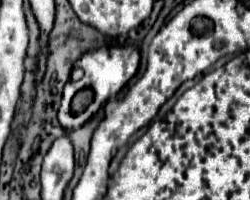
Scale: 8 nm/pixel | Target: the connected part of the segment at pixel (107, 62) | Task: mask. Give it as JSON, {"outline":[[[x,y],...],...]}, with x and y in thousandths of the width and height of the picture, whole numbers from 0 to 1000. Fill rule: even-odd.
{"outline":[[[416,235],[416,245],[368,245],[368,265],[336,265],[336,285],[320,285],[320,305],[304,305],[304,335],[336,345],[336,385],[320,405],[272,405],[256,435],[256,485],[248,485],[248,525],[232,545],[232,605],[256,645],[288,655],[320,625],[336,625],[424,505],[440,475],[464,475],[552,355],[552,315],[560,315],[560,245],[552,235]],[[360,435],[376,455],[376,505],[328,555],[328,565],[288,565],[288,485],[336,445]]]}

